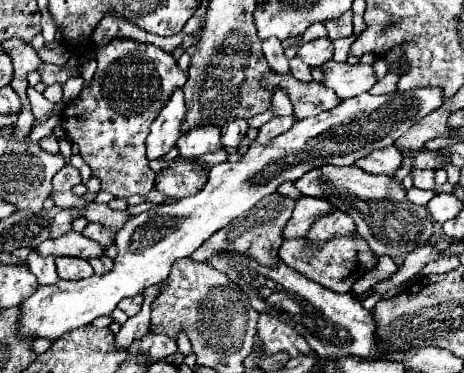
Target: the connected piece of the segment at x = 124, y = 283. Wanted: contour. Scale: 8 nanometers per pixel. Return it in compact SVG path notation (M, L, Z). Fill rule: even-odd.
M437 86L417 88L417 90L407 90L407 92L389 92L389 94L381 94L381 96L373 96L373 94L365 92L365 94L359 94L355 98L343 100L337 108L333 108L333 112L323 112L323 114L313 116L313 118L297 120L291 130L287 130L281 136L275 136L273 140L269 140L269 144L261 146L261 144L255 144L255 140L253 140L249 152L239 162L223 162L223 164L213 166L207 184L195 196L187 196L187 198L181 198L181 200L165 204L165 206L155 206L151 210L145 210L145 212L129 218L123 224L123 228L117 232L117 258L115 258L113 268L109 272L105 272L103 276L91 276L85 280L75 280L75 282L59 280L53 286L39 286L37 292L21 304L21 308L23 308L21 320L19 320L21 336L37 336L37 338L57 340L65 332L69 332L71 328L85 326L99 316L109 316L123 298L137 296L145 288L149 288L153 284L161 284L169 276L169 270L171 270L175 260L191 256L217 230L225 228L235 218L239 218L241 214L251 210L261 198L273 194L283 182L297 180L305 172L309 172L313 168L321 168L325 164L353 166L355 160L359 160L361 156L367 156L373 150L387 148L391 144L395 144L395 140L401 138L405 134L405 130L409 130L417 120L435 112L441 104L443 104L443 90Z

